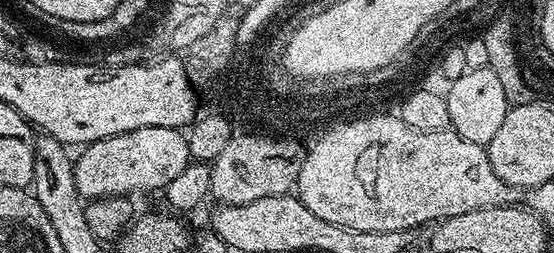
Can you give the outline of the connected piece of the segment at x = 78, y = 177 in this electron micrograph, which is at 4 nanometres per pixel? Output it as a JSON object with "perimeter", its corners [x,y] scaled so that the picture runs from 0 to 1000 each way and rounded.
{"perimeter":[[[251,502],[244,518],[229,518],[222,534],[195,542],[184,557],[168,557],[144,593],[146,625],[137,625],[132,672],[135,676],[135,739],[150,787],[179,779],[222,779],[240,763],[262,763],[267,747],[296,751],[300,731],[323,692],[323,676],[336,668],[345,644],[341,565],[336,530],[323,510],[301,502]]]}

